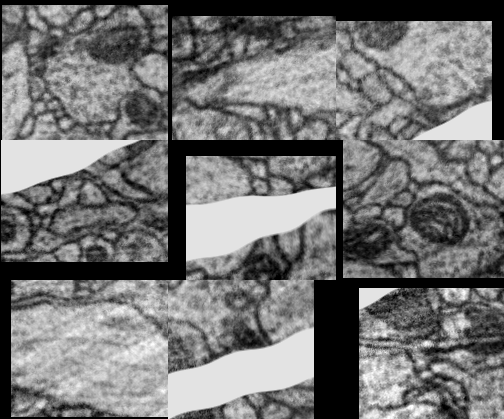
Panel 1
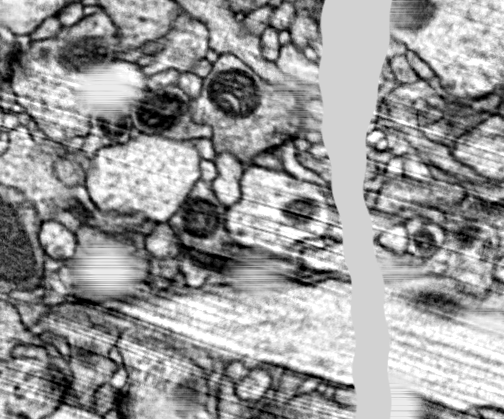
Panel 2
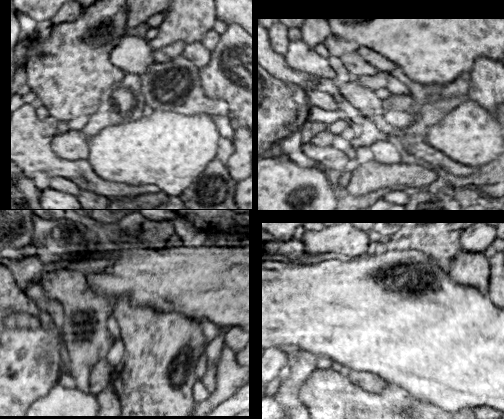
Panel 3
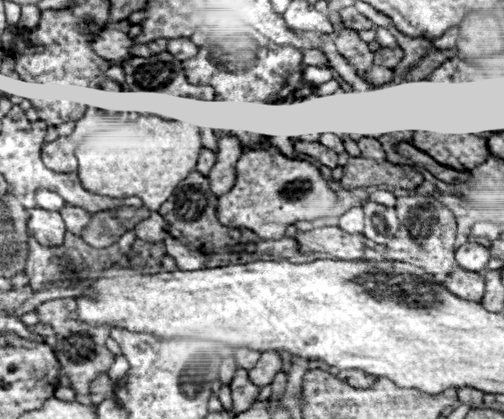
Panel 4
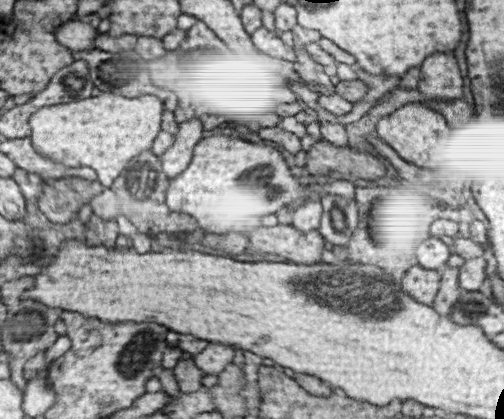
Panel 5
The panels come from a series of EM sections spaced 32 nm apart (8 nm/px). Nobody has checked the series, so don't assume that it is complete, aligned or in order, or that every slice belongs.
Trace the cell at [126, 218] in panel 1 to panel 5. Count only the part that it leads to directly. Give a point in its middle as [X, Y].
[323, 158]

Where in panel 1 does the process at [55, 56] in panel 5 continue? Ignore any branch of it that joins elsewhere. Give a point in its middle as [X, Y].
[88, 72]

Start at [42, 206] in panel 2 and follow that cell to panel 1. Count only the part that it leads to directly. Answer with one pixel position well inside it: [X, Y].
[198, 299]

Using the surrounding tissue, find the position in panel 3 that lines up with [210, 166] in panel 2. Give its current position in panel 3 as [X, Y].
[227, 143]

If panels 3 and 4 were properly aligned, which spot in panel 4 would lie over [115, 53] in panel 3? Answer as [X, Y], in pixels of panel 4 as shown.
[100, 45]

